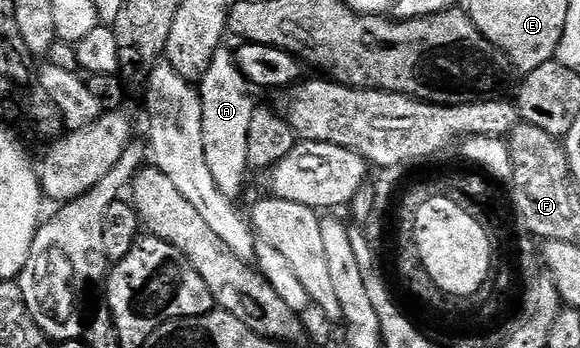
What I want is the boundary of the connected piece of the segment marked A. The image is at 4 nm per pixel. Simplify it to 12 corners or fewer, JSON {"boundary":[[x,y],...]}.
{"boundary":[[229,48],[198,90],[204,155],[236,199],[250,168],[253,88]]}

